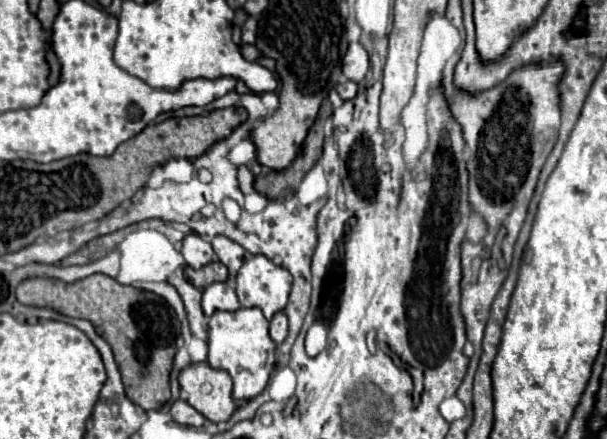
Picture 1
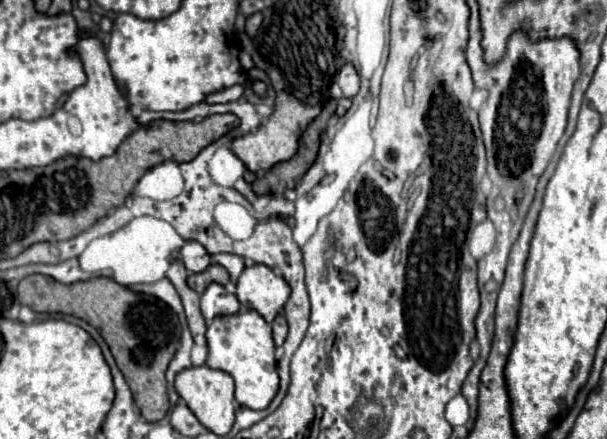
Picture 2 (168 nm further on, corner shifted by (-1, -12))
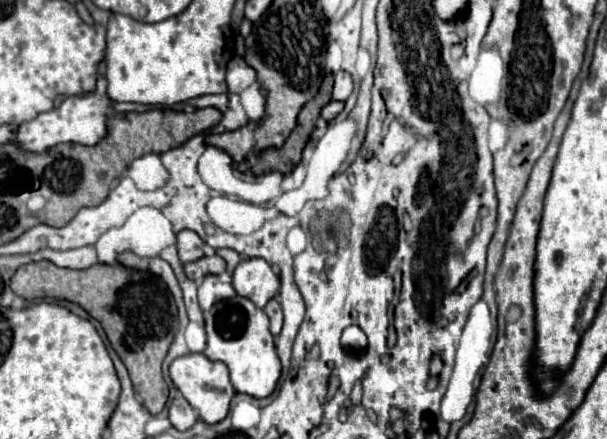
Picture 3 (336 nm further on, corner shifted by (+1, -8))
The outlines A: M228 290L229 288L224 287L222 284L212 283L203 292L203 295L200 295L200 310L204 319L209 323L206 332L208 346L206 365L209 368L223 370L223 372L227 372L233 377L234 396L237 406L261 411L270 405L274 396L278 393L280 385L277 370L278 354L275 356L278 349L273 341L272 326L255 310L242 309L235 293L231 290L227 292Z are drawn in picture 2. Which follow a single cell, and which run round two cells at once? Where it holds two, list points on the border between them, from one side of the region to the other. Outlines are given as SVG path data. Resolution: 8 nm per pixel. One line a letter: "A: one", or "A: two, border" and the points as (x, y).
A: two, border (241, 309), (231, 315), (217, 315), (208, 322)

